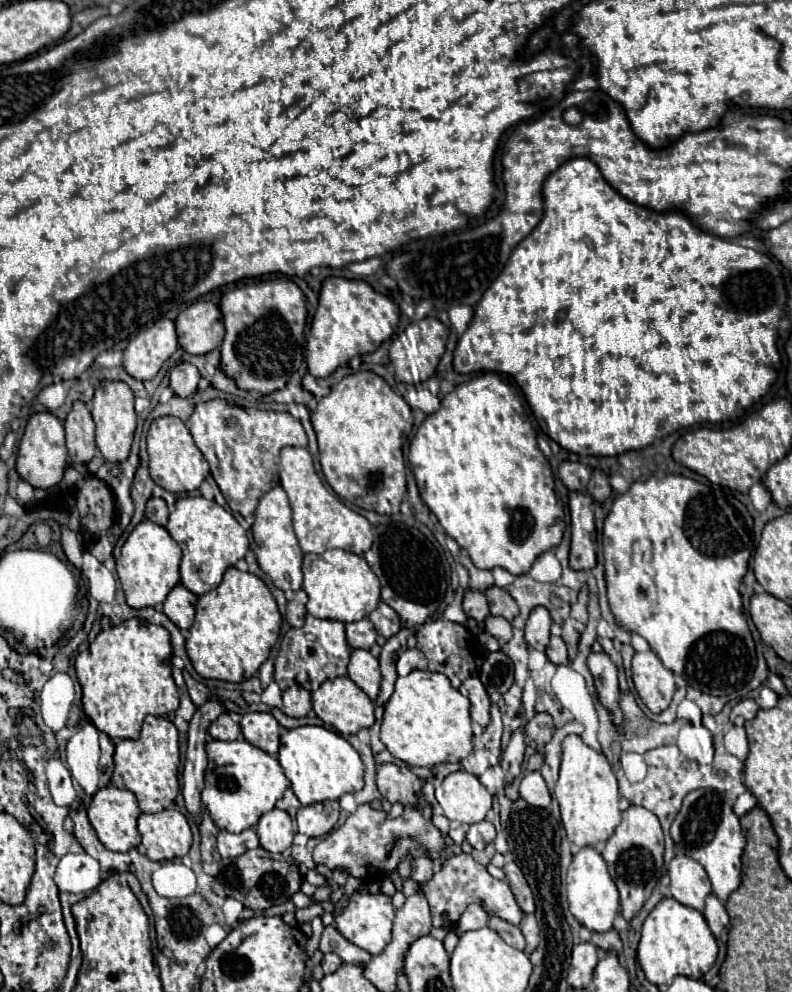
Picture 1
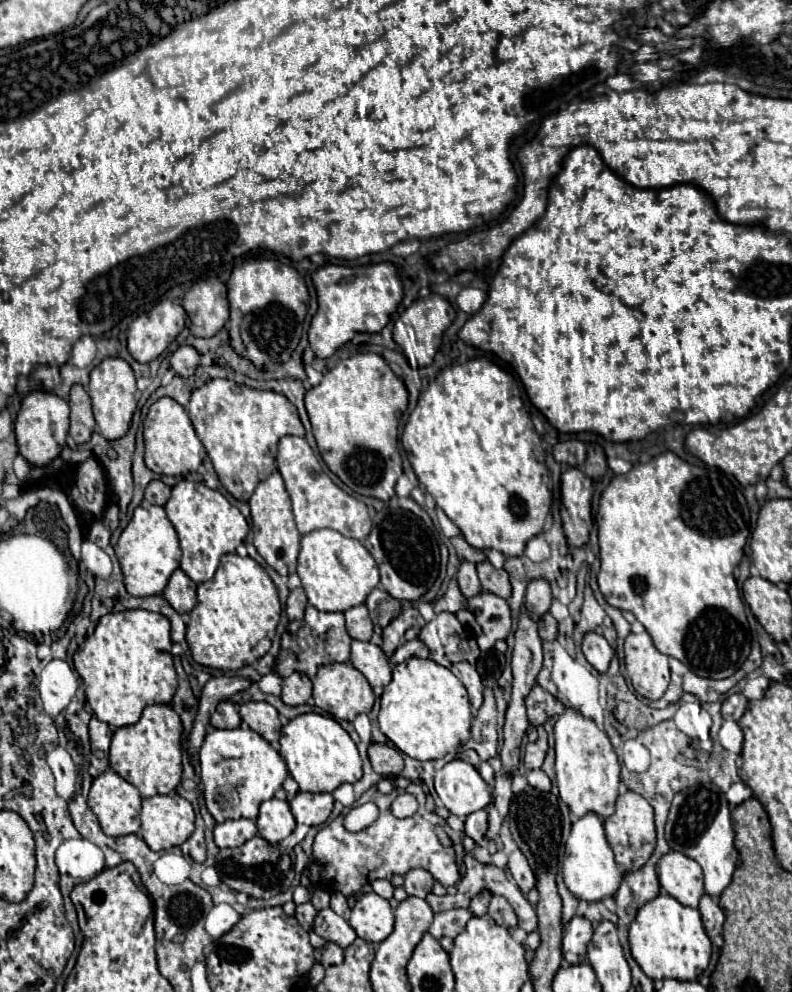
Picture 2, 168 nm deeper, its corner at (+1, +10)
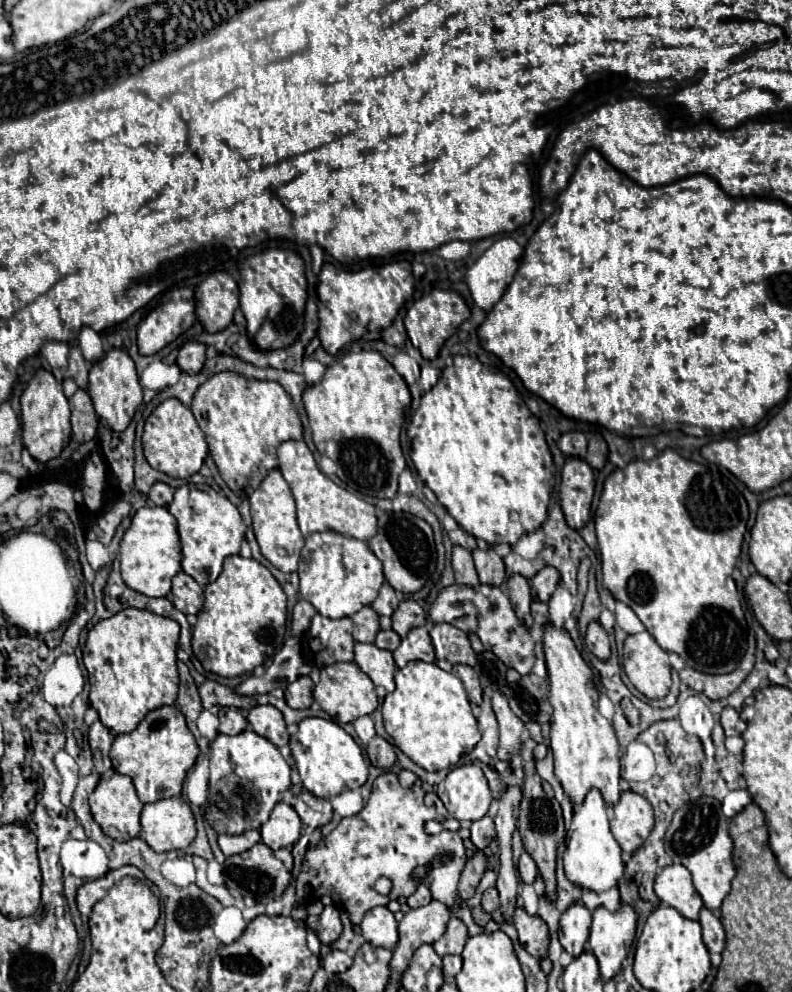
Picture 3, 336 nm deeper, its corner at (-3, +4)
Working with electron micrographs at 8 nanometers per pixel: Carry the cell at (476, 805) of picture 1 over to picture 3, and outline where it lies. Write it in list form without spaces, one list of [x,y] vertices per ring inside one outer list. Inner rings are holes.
[[[473,763],[451,769],[437,785],[436,794],[457,821],[477,821],[485,817],[493,801],[481,767]]]

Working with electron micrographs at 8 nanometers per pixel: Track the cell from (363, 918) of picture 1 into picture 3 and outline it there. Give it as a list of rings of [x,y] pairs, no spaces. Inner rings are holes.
[[[373,907],[361,921],[361,933],[367,943],[383,949],[397,945],[397,921],[387,907]]]

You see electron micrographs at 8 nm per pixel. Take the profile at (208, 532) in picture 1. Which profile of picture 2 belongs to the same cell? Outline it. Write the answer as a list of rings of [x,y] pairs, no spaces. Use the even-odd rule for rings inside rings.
[[[181,479],[173,487],[171,497],[165,505],[165,511],[179,537],[179,547],[183,553],[181,569],[195,583],[209,581],[215,575],[221,557],[225,553],[233,553],[237,549],[237,545],[243,543],[243,539],[249,531],[249,525],[247,525],[245,517],[241,515],[241,511],[237,507],[233,507],[219,491],[209,489],[203,483],[187,481],[187,479]]]

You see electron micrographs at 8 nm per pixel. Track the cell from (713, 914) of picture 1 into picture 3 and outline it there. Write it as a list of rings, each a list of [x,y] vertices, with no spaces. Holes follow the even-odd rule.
[[[707,907],[701,909],[699,923],[703,927],[703,941],[711,953],[721,953],[725,947],[725,929],[721,925],[721,919],[709,911]]]

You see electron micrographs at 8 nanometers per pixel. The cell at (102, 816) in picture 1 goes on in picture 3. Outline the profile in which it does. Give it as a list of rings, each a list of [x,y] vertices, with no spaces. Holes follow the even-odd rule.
[[[113,773],[109,779],[101,779],[99,785],[95,787],[95,791],[89,795],[89,805],[91,805],[91,813],[93,813],[95,821],[99,823],[103,833],[109,835],[111,839],[123,843],[123,841],[129,841],[129,839],[141,835],[139,817],[141,817],[143,803],[139,801],[129,777]]]

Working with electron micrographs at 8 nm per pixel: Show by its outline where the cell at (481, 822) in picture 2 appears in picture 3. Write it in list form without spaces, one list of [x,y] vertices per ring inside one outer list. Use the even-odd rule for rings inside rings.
[[[489,815],[471,823],[471,841],[477,849],[487,847],[493,841],[493,837],[495,837],[495,825]]]

